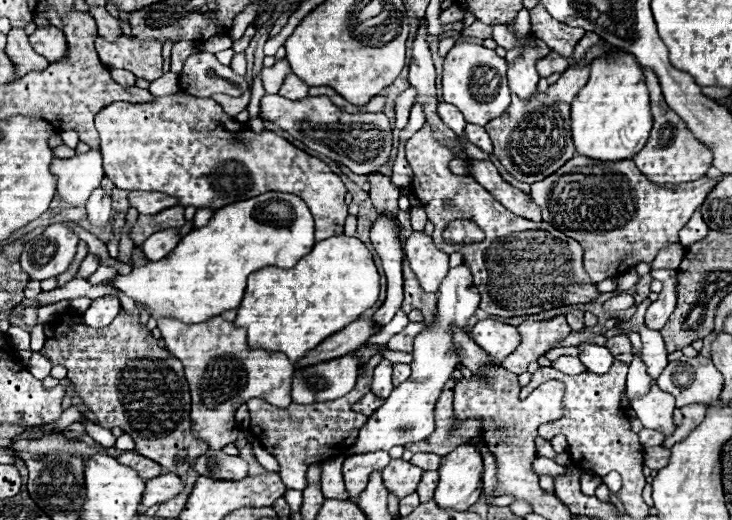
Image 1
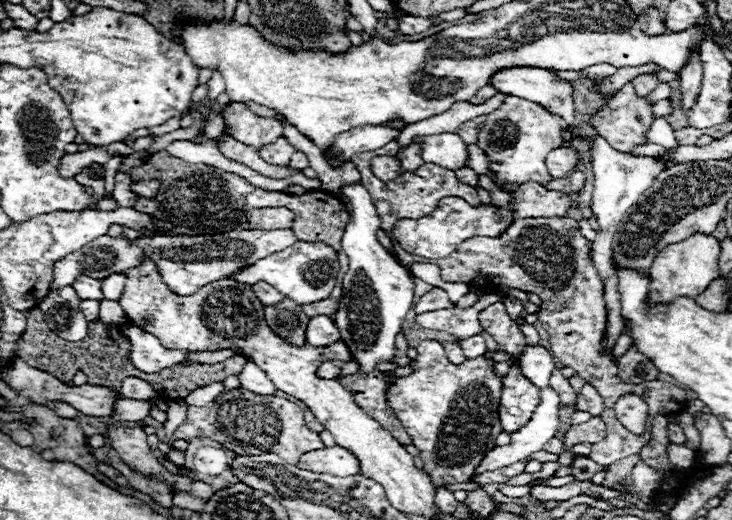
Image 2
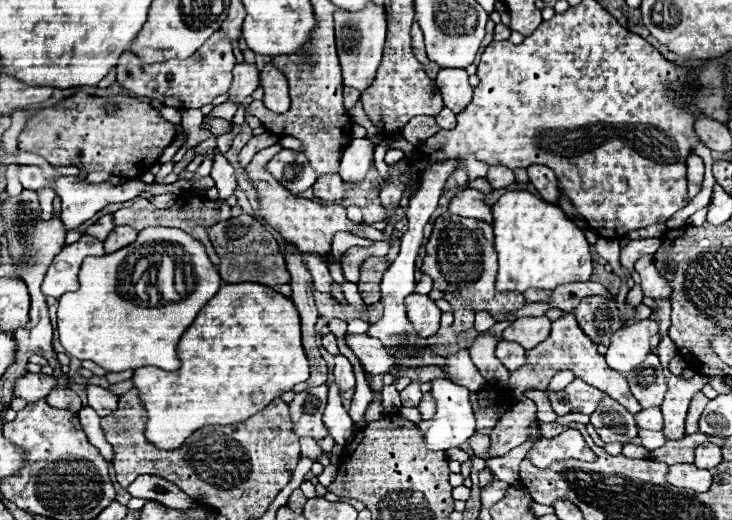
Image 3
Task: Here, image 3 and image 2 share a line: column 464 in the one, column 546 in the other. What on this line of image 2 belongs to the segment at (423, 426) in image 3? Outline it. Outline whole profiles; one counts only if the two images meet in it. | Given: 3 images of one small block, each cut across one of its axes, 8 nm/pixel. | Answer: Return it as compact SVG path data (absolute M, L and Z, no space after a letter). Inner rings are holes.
M544 388L542 392L542 404L536 408L536 414L532 416L532 422L524 426L524 430L518 430L512 434L508 446L496 446L490 450L480 466L476 468L476 476L488 470L498 470L504 466L510 466L538 450L544 448L544 444L556 436L560 420L558 420L558 406L560 398L552 388Z

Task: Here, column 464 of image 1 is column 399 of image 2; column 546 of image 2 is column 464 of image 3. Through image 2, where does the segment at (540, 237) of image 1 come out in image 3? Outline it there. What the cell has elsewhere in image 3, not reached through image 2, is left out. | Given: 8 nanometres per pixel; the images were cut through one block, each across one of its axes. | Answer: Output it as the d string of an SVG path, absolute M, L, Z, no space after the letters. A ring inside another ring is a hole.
M442 214L434 222L432 236L426 244L426 256L422 262L422 274L430 276L434 282L434 290L442 290L452 304L454 314L454 332L470 332L474 328L476 312L488 312L496 318L496 322L516 320L516 310L520 310L526 300L518 292L504 292L500 294L494 288L496 272L498 272L498 258L494 250L494 234L492 226L472 218L460 218L456 214ZM454 294L454 296L450 296Z

